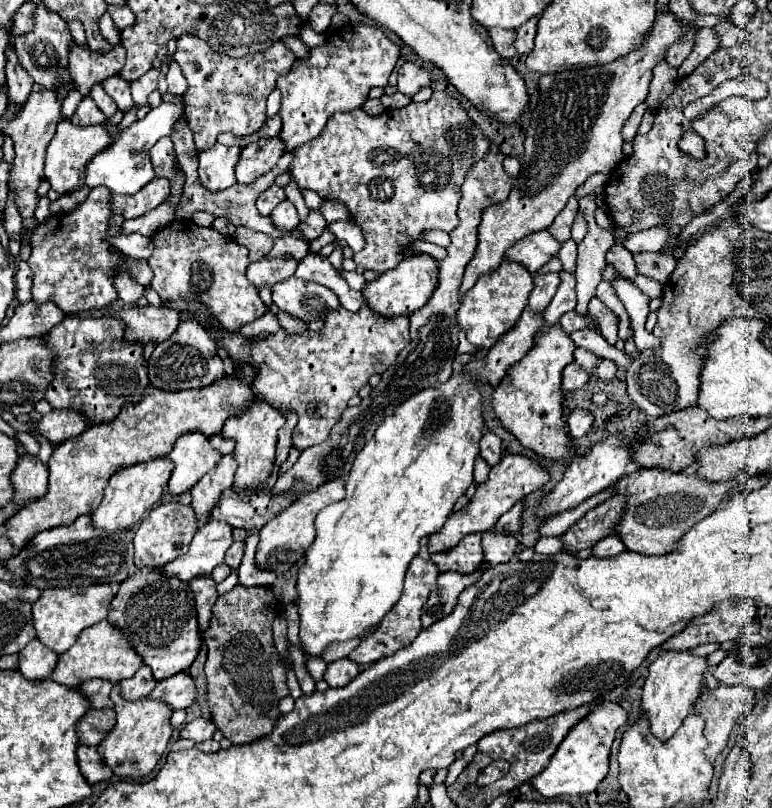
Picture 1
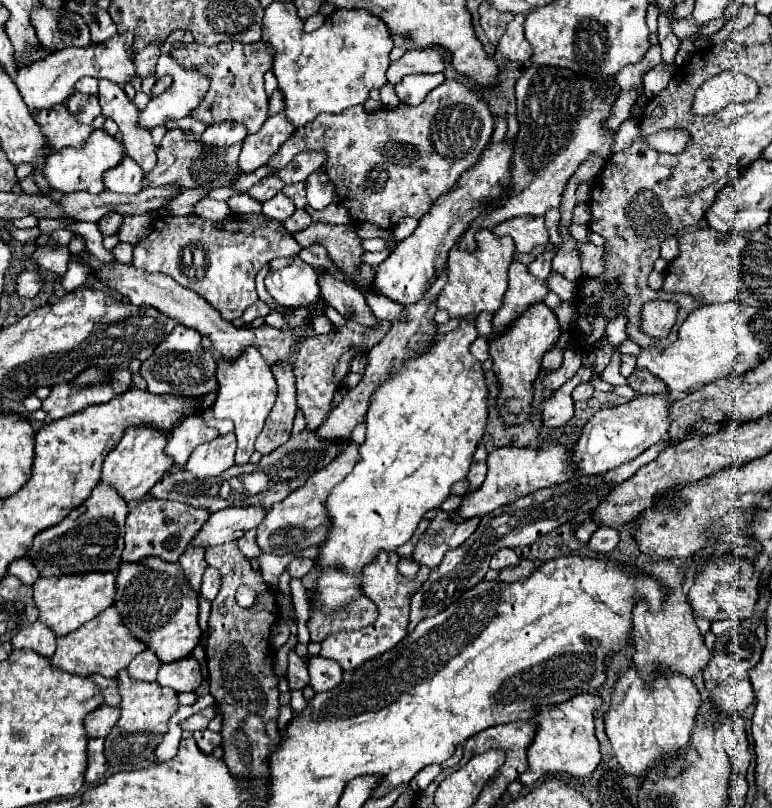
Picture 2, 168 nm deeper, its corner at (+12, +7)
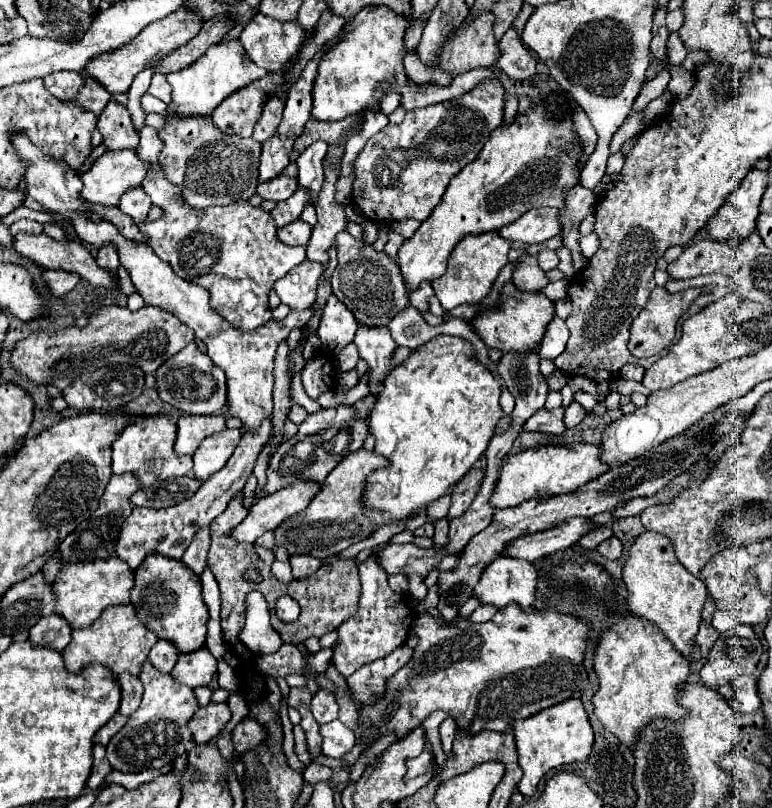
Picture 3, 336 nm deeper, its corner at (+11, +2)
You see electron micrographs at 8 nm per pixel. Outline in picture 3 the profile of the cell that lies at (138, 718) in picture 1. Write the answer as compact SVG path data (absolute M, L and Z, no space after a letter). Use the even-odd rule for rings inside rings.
M149 662L141 666L139 680L143 684L143 698L139 708L129 716L129 722L111 738L107 744L107 760L115 770L121 772L139 772L145 768L161 768L163 764L173 762L181 756L191 742L187 728L189 716L197 712L197 698L189 686L177 686L169 674L153 670Z

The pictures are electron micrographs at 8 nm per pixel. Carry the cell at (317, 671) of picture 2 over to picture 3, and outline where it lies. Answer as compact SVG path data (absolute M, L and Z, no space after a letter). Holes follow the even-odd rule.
M319 688L317 694L313 696L311 700L311 712L315 716L315 720L319 724L325 724L325 722L331 722L337 718L337 700L335 700L335 694L329 692L327 688Z

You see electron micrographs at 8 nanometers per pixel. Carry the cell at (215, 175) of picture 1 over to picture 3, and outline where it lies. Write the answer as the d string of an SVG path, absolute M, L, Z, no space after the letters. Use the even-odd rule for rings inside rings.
M269 74L269 82L257 80L249 86L233 92L229 98L225 98L211 114L213 124L223 134L235 134L241 138L249 138L253 134L253 126L257 118L261 116L261 106L265 96L271 96L277 86L281 86L285 80L281 74Z

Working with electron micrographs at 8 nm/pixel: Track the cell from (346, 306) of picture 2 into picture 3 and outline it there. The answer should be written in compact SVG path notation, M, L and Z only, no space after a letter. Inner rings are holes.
M361 326L357 328L355 340L353 340L359 348L359 356L369 364L371 370L371 392L377 390L381 392L383 386L383 378L391 372L393 366L389 366L393 350L395 350L395 340L391 338L387 328L381 326Z

